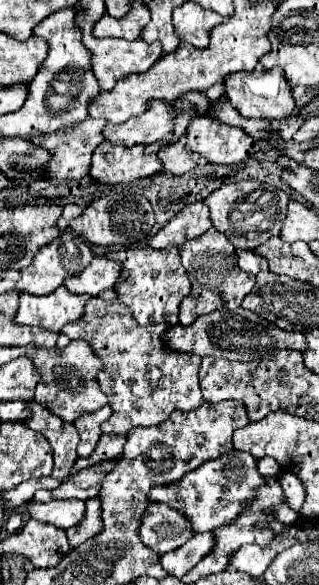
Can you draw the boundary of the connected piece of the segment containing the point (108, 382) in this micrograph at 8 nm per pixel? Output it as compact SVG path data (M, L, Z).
M93 297L85 303L85 315L61 329L69 339L85 339L95 351L97 357L103 361L103 377L99 377L101 391L109 397L109 405L113 409L113 415L105 423L107 427L101 427L105 435L119 435L119 437L129 437L131 429L135 427L155 427L163 423L175 409L197 409L197 405L203 403L203 395L199 389L199 365L201 359L193 357L177 357L177 353L165 353L161 349L161 331L165 325L137 325L133 321L129 309L117 301L103 301L99 297Z

